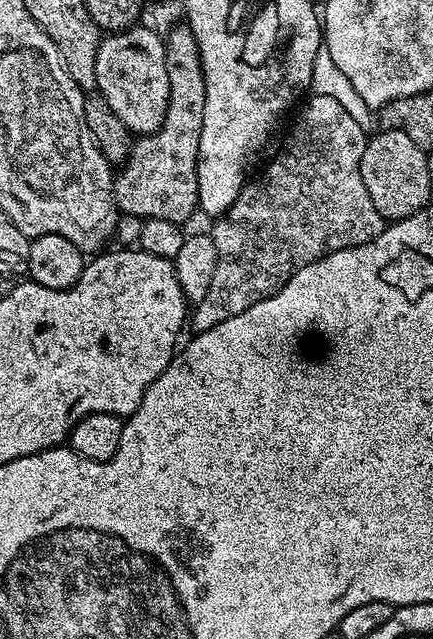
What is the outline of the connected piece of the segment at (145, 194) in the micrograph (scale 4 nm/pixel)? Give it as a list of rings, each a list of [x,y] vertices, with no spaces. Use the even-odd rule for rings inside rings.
[[[198,60],[192,62],[168,62],[170,74],[170,100],[166,108],[163,124],[146,140],[140,140],[132,146],[127,161],[123,163],[124,171],[114,178],[116,205],[121,211],[132,206],[136,220],[147,220],[151,217],[170,220],[177,224],[193,213],[197,213],[198,176],[196,161],[200,155],[200,137],[202,136],[202,116],[206,104],[204,87],[204,69]],[[152,194],[156,197],[156,206],[151,210]]]

